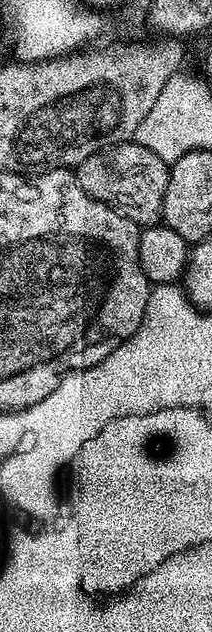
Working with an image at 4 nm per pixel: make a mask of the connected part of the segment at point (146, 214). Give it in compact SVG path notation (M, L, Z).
M137 142L115 144L105 152L92 154L92 158L84 158L84 162L76 169L76 175L88 195L116 209L122 216L127 216L133 224L149 226L162 220L164 190L168 190L170 165Z

